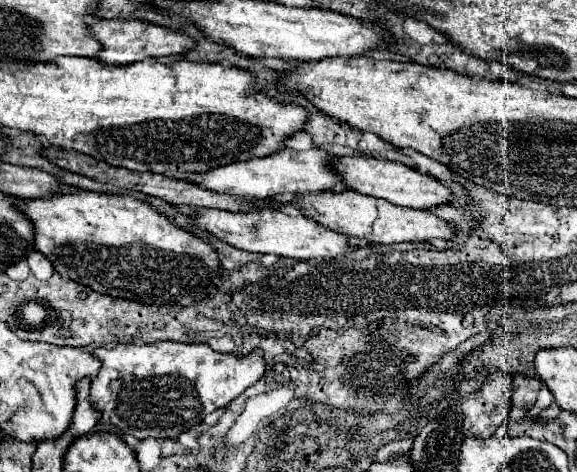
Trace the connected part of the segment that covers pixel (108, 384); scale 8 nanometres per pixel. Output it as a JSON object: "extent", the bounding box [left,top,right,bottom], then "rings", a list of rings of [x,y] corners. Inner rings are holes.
{"extent":[90,344,264,438],"rings":[[[106,344],[92,354],[102,362],[100,372],[90,382],[92,408],[106,414],[122,434],[134,438],[176,438],[186,428],[202,422],[206,414],[228,406],[248,386],[256,384],[264,374],[264,360],[260,352],[250,356],[230,356],[214,352],[208,344]]]}

